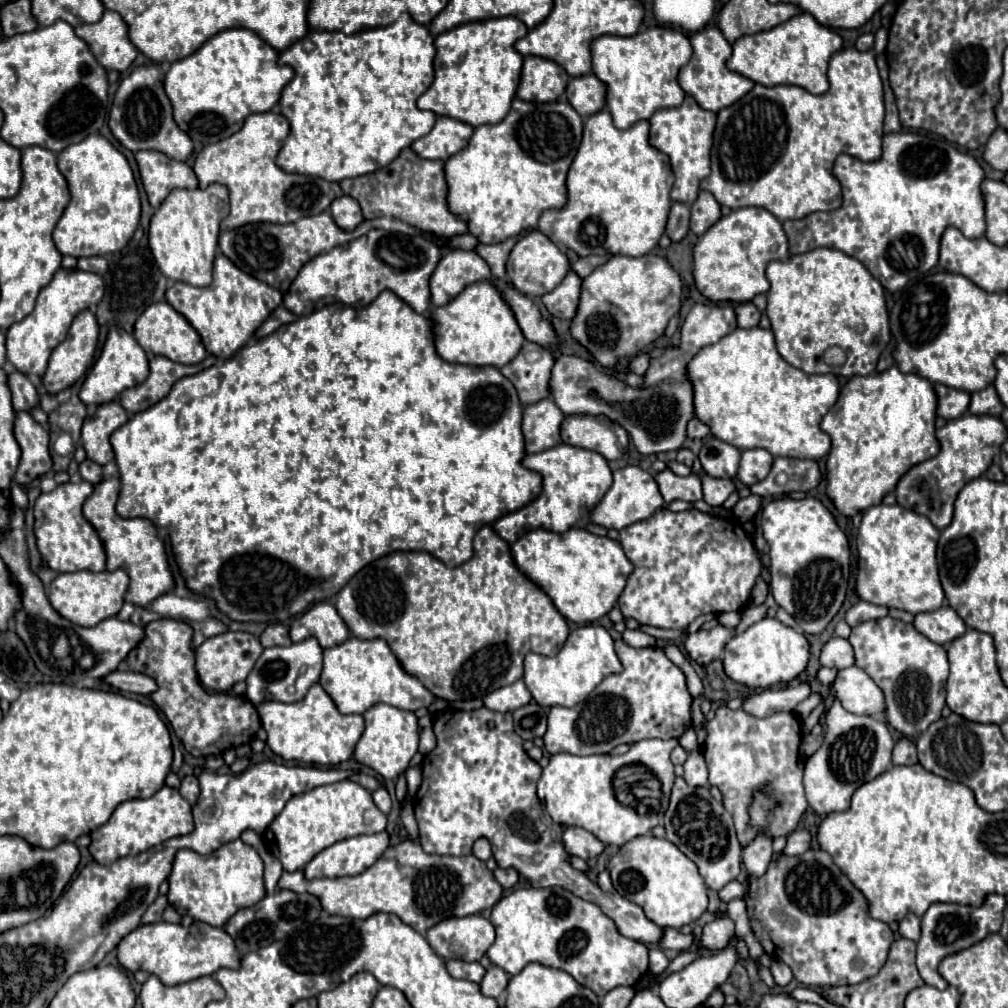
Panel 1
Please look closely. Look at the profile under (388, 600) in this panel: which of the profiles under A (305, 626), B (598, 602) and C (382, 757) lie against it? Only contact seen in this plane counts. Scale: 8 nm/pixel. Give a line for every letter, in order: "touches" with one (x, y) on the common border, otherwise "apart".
A: touches (341, 617)
B: touches (538, 586)
C: apart

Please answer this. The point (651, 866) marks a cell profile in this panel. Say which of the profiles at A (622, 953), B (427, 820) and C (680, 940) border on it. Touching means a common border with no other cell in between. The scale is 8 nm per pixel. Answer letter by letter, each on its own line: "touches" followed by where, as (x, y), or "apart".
A: apart
B: touches (640, 907)
C: touches (671, 927)

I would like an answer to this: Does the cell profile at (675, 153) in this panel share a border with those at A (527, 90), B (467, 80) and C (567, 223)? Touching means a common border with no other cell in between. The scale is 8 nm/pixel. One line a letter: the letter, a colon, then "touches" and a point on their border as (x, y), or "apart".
A: apart
B: apart
C: touches (666, 155)

